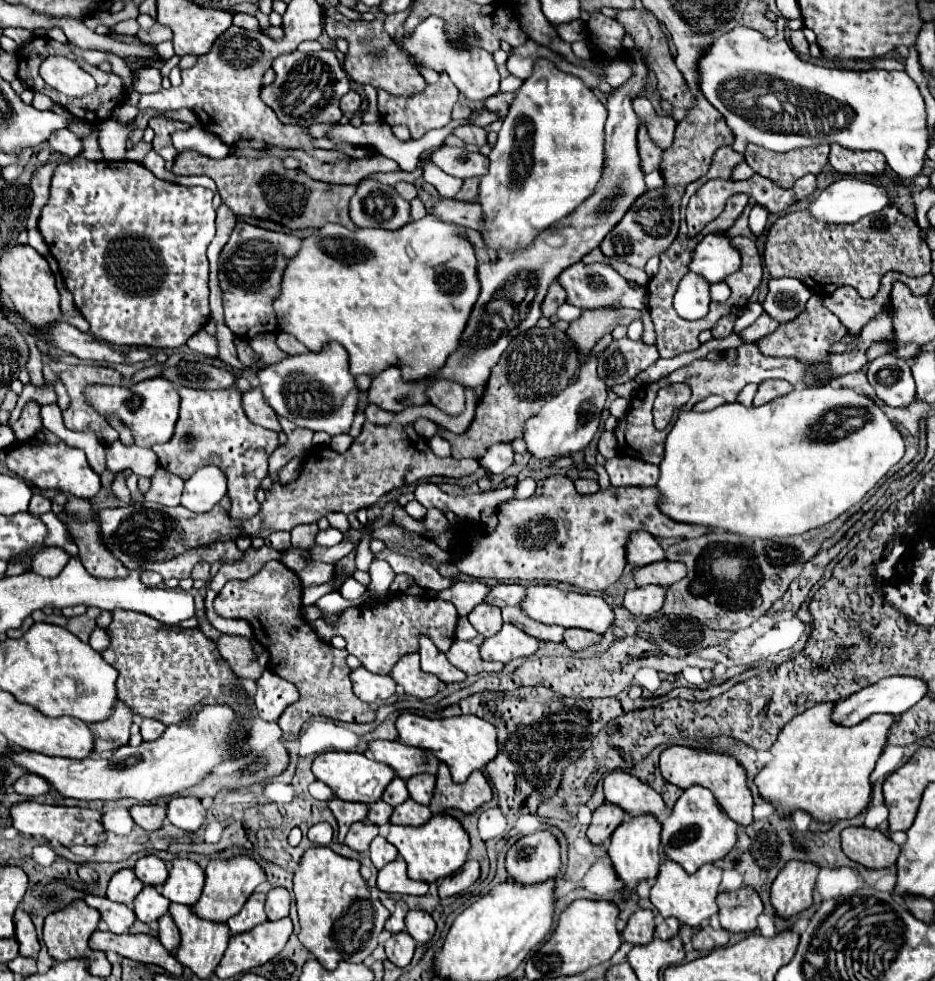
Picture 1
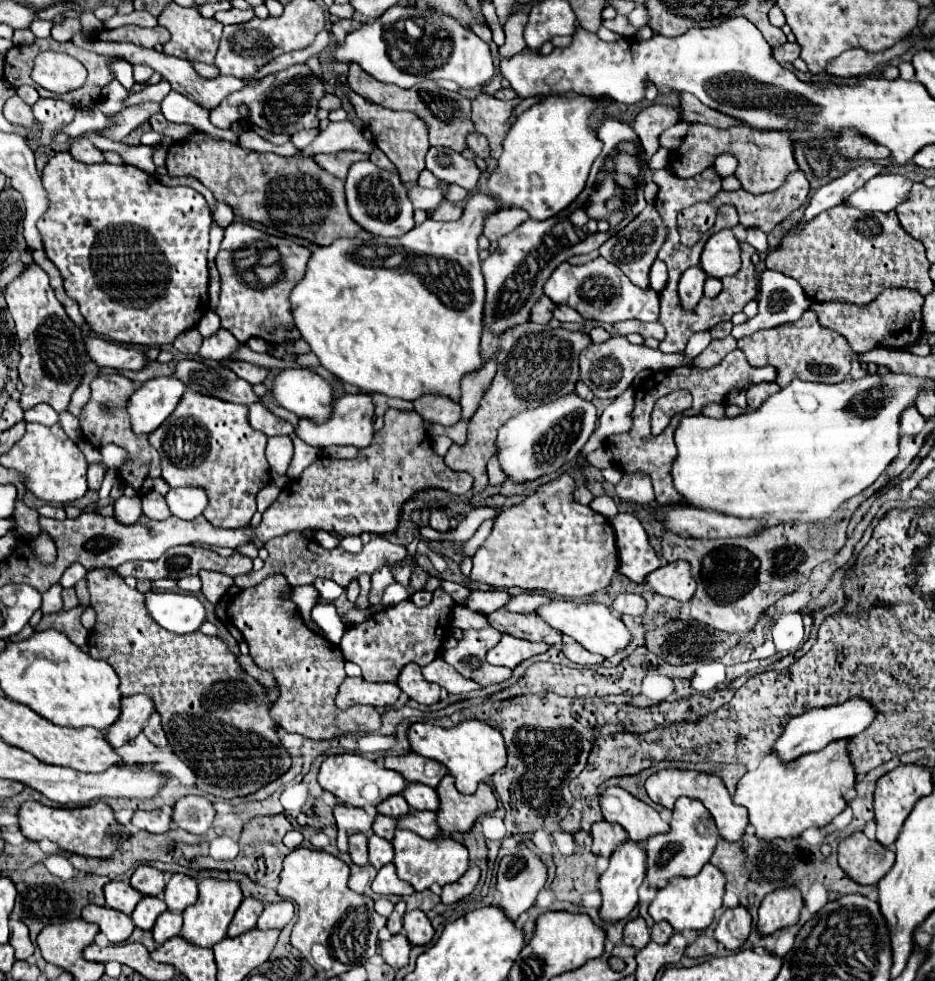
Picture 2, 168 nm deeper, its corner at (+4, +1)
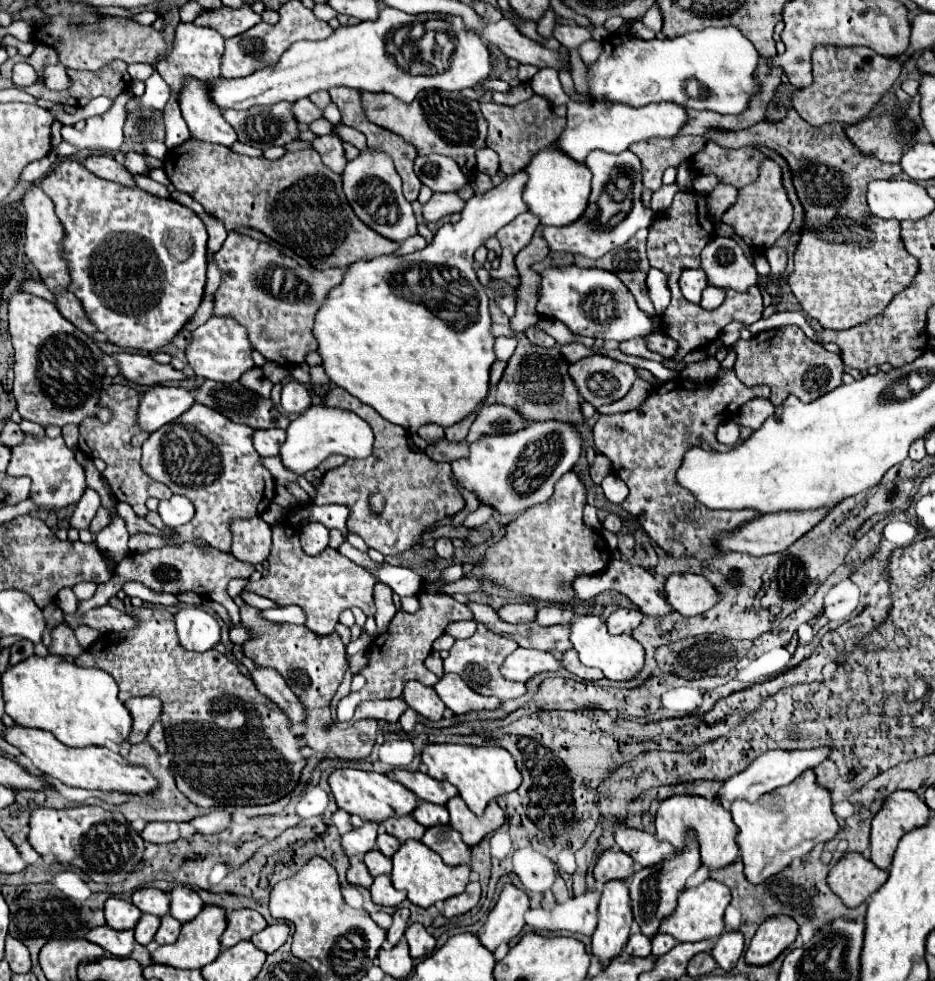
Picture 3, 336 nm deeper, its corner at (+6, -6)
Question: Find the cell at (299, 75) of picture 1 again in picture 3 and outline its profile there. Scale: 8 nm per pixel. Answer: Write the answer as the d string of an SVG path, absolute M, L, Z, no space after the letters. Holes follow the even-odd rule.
M293 102L255 106L249 110L225 110L223 118L235 128L239 142L267 150L299 140L299 122L291 112Z

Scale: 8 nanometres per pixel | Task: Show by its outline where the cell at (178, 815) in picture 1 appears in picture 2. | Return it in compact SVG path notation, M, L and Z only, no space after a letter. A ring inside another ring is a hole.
M187 795L173 807L173 823L189 833L207 833L213 819L215 809L207 797Z

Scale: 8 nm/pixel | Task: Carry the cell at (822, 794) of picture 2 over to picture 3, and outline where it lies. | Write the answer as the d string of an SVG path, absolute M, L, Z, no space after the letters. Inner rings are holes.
M813 768L799 774L791 784L759 796L755 804L749 800L733 800L731 816L739 828L737 844L743 852L745 876L753 884L761 884L795 858L805 856L817 842L827 842L839 832L837 818L831 812L831 794L815 780Z

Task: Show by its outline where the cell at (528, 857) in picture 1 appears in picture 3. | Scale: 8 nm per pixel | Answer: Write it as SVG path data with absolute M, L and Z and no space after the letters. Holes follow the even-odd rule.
M505 884L495 908L481 930L481 942L489 950L497 950L501 942L511 942L525 926L523 914L529 910L531 898L515 884Z

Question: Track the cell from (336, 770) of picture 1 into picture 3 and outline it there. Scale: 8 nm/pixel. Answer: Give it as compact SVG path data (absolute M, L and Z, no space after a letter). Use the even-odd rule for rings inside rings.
M339 768L329 776L329 786L331 786L335 802L341 810L345 810L349 814L357 814L359 818L371 820L371 822L383 822L391 816L411 814L419 802L411 790L403 788L403 784L395 782L391 776L379 774L379 772Z

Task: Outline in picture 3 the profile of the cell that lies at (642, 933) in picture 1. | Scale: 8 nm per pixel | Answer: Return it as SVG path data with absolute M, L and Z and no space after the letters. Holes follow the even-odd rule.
M631 934L627 944L625 944L625 952L631 956L651 956L651 940L647 936L639 934Z

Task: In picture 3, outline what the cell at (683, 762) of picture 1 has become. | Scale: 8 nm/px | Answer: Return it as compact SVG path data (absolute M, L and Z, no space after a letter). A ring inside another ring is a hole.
M679 794L679 796L669 796L669 798L661 800L659 808L657 808L657 816L655 816L655 828L657 828L657 838L671 842L675 846L675 850L681 850L681 844L683 844L681 840L685 836L683 830L693 828L699 838L701 862L709 870L727 866L727 864L735 862L739 856L739 848L735 844L735 832L739 832L739 830L735 828L735 822L731 820L729 810L725 810L719 802L707 800L703 796Z

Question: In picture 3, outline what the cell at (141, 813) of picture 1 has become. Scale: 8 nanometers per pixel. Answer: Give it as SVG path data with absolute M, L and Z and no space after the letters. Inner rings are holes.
M147 822L141 836L153 844L175 842L179 838L179 826L175 822Z

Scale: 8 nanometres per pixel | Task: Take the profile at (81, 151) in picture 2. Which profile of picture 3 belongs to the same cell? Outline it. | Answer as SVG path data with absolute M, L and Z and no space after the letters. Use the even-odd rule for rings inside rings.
M93 154L93 156L87 156L83 160L83 166L93 172L95 176L99 178L105 178L105 180L113 180L113 182L119 182L123 186L135 186L131 174L125 170L125 166L117 164L111 156L107 154Z

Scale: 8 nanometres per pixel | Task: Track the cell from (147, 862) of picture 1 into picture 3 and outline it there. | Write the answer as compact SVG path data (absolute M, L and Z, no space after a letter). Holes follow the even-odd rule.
M139 888L131 894L133 904L147 914L155 914L155 916L165 916L169 912L169 898L163 890L157 888Z

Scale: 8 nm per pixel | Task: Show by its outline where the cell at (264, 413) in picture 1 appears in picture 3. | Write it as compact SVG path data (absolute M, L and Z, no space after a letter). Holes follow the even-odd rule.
M271 428L269 430L255 430L253 432L253 446L255 446L255 450L261 456L277 456L285 436L287 436L287 432L281 430L281 428L275 428L275 430L271 430Z

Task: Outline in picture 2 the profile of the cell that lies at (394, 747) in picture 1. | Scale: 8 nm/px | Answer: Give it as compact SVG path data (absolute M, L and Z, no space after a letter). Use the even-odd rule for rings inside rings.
M409 753L409 755L387 755L385 759L385 767L393 769L397 773L401 773L405 777L407 783L423 783L429 787L437 787L441 781L441 775L447 775L445 765L435 765L433 761L417 755L417 753Z

